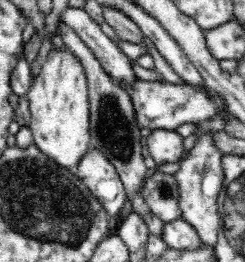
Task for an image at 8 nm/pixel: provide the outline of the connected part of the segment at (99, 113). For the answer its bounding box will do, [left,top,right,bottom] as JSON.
[57,22,163,237]

